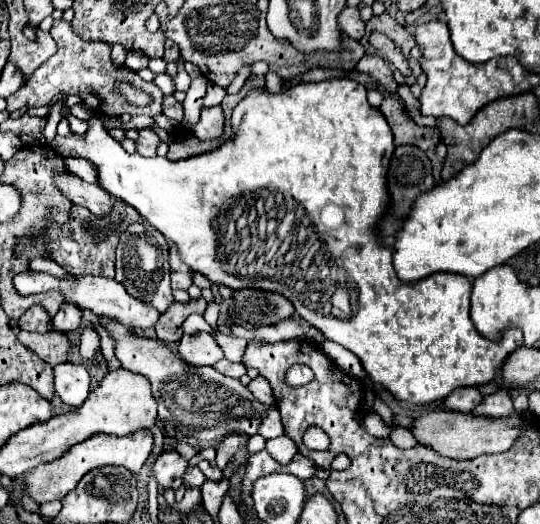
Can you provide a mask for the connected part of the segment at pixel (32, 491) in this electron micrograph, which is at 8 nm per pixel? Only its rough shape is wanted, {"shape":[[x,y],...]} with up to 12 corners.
{"shape":[[151,430],[95,434],[19,482],[37,504],[61,500],[93,468],[137,474]]}

